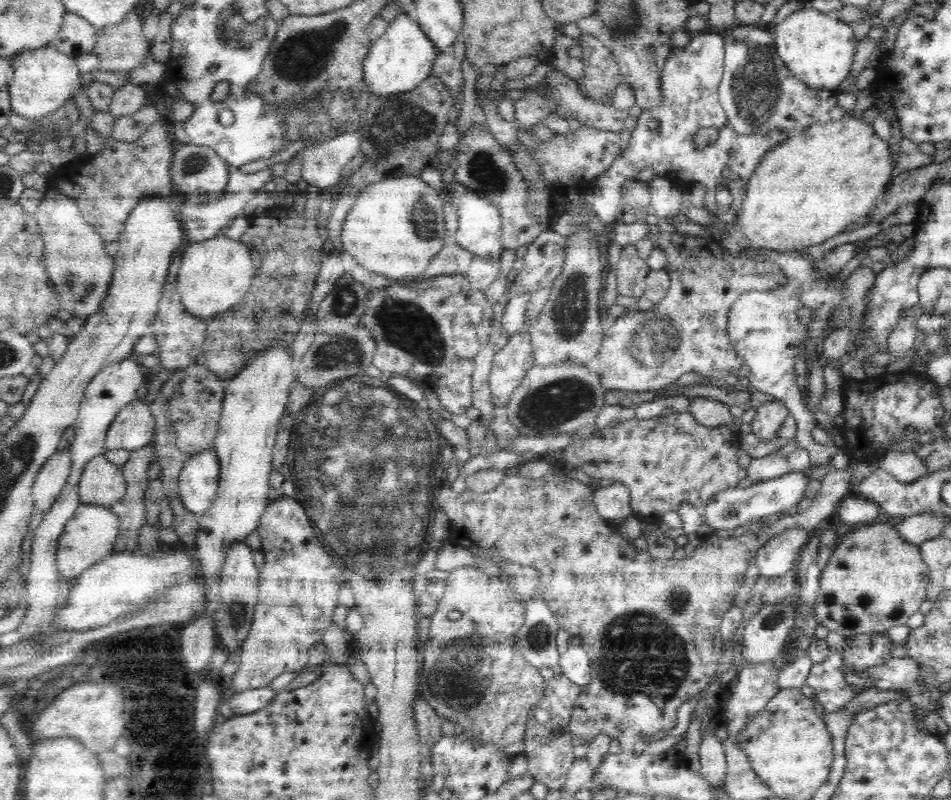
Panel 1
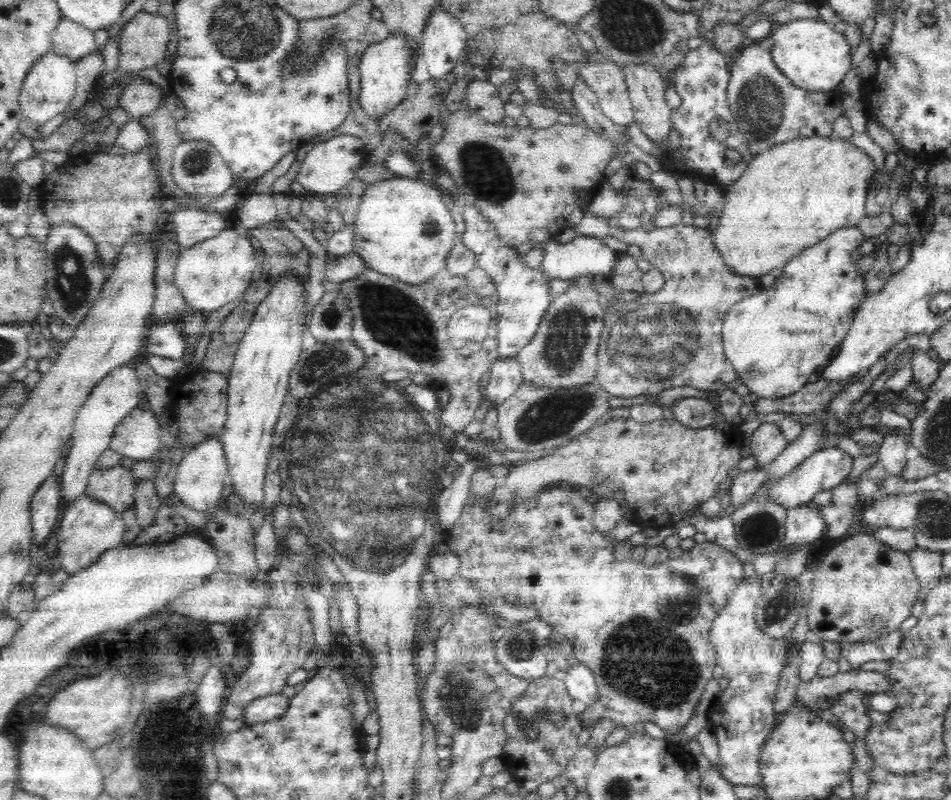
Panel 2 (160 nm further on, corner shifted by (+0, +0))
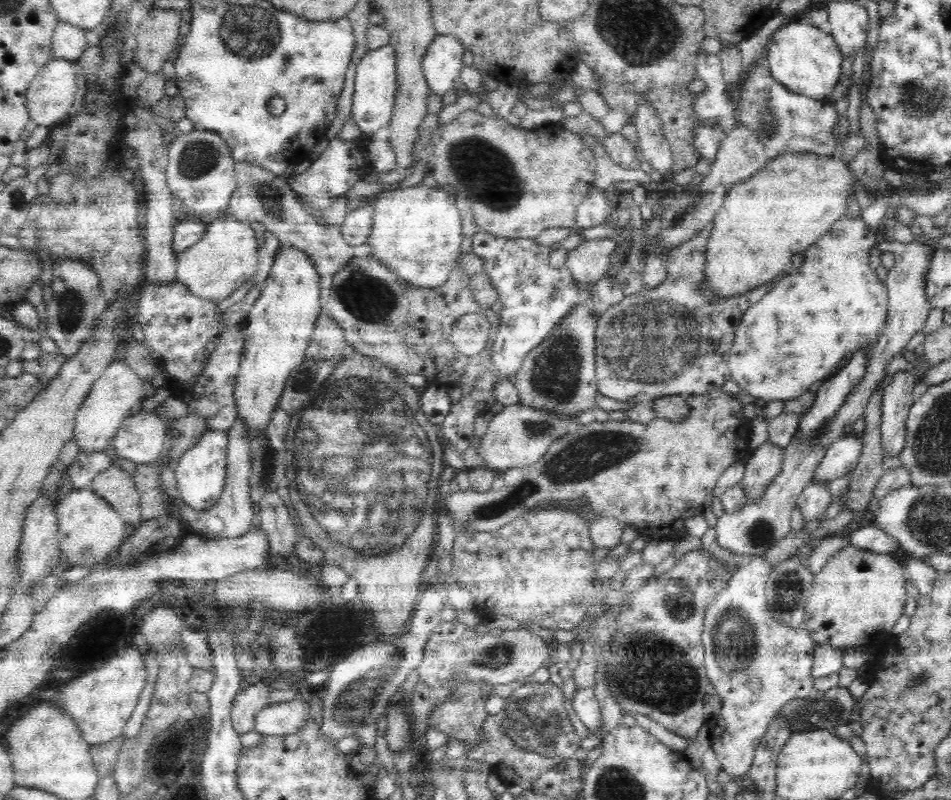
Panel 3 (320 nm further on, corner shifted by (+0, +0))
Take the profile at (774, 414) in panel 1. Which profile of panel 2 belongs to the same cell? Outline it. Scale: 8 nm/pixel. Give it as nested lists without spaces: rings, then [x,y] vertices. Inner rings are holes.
[[[762,423],[750,437],[752,456],[756,459],[756,468],[771,463],[788,446],[777,424]]]

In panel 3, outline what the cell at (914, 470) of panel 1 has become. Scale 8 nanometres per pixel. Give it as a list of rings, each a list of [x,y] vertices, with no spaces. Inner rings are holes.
[[[899,370],[891,376],[888,386],[883,389],[880,435],[882,435],[882,447],[884,447],[886,455],[897,455],[906,444],[906,419],[908,418],[910,407],[914,404],[912,392],[916,383],[917,380],[910,371]]]

